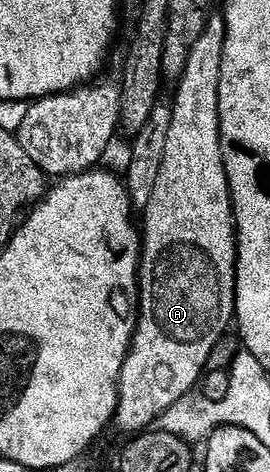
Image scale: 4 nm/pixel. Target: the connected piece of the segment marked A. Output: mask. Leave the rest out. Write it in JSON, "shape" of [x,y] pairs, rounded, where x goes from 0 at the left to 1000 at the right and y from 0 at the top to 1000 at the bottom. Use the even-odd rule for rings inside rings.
{"shape":[[[789,34],[759,51],[759,64],[715,93],[715,110],[700,110],[700,136],[685,136],[685,153],[659,167],[648,191],[648,216],[630,218],[641,237],[641,263],[626,263],[626,290],[611,303],[611,339],[596,339],[596,364],[581,373],[581,390],[567,398],[567,424],[552,424],[537,451],[522,462],[522,553],[515,559],[515,682],[500,691],[500,718],[470,742],[470,761],[448,780],[441,799],[441,862],[426,869],[422,900],[456,911],[515,915],[567,886],[593,888],[626,862],[670,839],[719,828],[741,816],[759,786],[770,782],[778,750],[793,733],[844,706],[841,689],[859,689],[870,669],[870,559],[878,553],[878,489],[870,485],[870,441],[856,434],[856,400],[826,345],[819,322],[819,280],[811,278],[811,180],[819,178],[819,127],[833,110],[833,76],[841,47],[822,34]]]}

